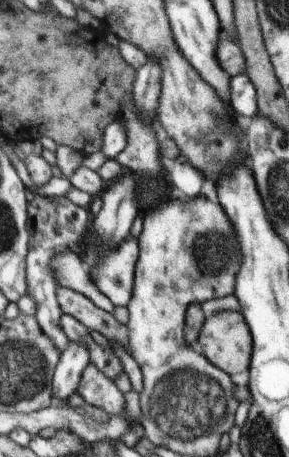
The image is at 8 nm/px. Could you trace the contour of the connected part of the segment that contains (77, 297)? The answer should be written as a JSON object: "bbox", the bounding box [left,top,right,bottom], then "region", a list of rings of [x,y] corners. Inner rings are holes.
{"bbox":[56,287,129,352],"region":[[[66,287],[57,288],[56,298],[62,314],[79,320],[89,331],[101,333],[109,341],[109,344],[111,342],[119,344],[128,352],[129,332],[127,332],[127,326],[117,322],[112,313],[101,310],[83,294]]]}

